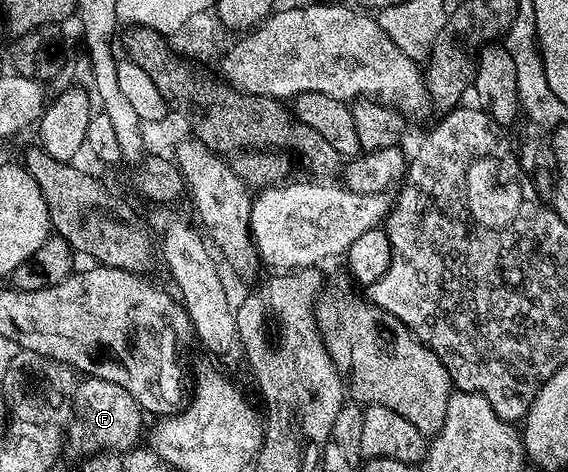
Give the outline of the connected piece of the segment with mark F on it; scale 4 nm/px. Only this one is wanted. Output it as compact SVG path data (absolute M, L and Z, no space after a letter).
M85 377L73 394L73 417L66 431L66 444L76 454L91 456L103 450L126 452L133 449L142 430L144 413L130 392L101 378Z

